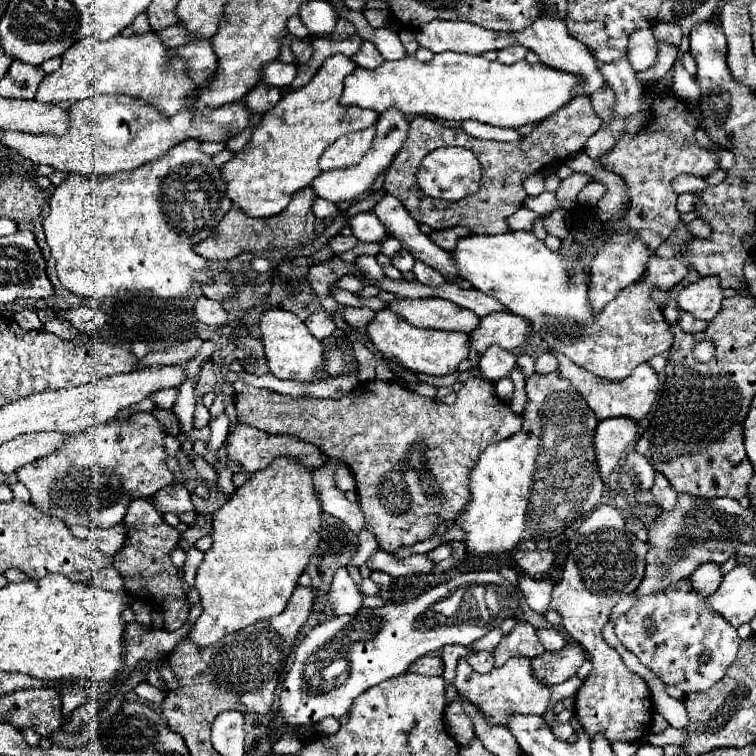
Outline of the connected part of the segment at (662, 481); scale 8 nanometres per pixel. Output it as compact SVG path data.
M656 473L656 483L652 487L652 495L656 499L656 503L664 509L664 511L672 511L676 507L676 493L674 489L668 485L666 477L662 473Z

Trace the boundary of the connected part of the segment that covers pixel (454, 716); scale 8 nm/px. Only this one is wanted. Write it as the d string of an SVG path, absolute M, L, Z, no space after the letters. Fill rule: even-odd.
M454 699L454 703L444 711L444 725L448 729L448 733L460 743L466 745L466 741L470 741L474 737L474 727L472 721L466 717L466 713L460 707L460 701Z

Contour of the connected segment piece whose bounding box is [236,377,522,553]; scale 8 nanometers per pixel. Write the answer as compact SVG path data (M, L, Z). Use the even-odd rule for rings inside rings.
M470 377L462 383L458 397L452 405L444 405L430 397L422 397L396 381L366 381L342 399L316 399L316 397L290 397L270 389L244 387L236 393L238 423L252 425L272 435L292 435L298 441L312 443L322 453L344 461L356 479L356 491L360 507L366 517L366 527L376 535L380 547L388 553L402 545L414 545L430 539L442 521L460 517L470 501L470 471L478 461L478 455L492 443L508 439L520 431L522 419L496 397L490 381Z

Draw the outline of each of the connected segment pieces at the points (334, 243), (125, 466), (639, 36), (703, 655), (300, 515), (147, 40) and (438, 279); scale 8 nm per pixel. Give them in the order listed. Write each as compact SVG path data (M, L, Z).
M336 235L330 239L330 247L332 247L332 253L344 253L344 251L350 251L358 245L358 239L354 235L346 237L346 235Z
M138 411L128 419L96 425L66 441L62 453L52 453L18 469L18 479L32 495L32 503L66 525L108 529L122 523L132 499L152 497L170 485L172 471L166 467L162 445L164 427L152 413Z
M638 29L628 39L628 59L632 63L632 69L644 71L656 61L658 45L652 37L652 29Z
M690 579L674 581L662 591L640 597L628 613L616 619L614 625L616 637L624 643L624 647L630 653L634 653L640 659L640 663L648 667L656 677L660 677L666 685L680 689L684 695L694 691L706 691L712 685L716 685L726 675L726 669L734 663L740 645L736 629L722 615L708 607L706 597L692 587Z
M280 457L274 467L252 473L236 493L212 515L212 547L196 571L202 615L188 639L206 649L224 635L282 613L298 585L298 577L316 551L320 535L320 501L312 487L312 471Z
M154 29L132 37L114 37L110 41L84 37L66 49L60 59L60 69L42 79L36 101L54 103L68 111L76 99L98 97L102 93L122 93L152 101L164 115L174 115L184 105L184 97L196 89L194 79L186 71L186 59L170 55L170 47L164 45Z
M416 261L416 265L414 265L412 273L414 273L414 275L416 275L416 279L418 279L420 283L424 283L424 285L438 287L438 285L446 283L446 279L444 279L444 277L442 277L438 271L434 271L432 267L428 267L428 265L420 263L420 261Z

